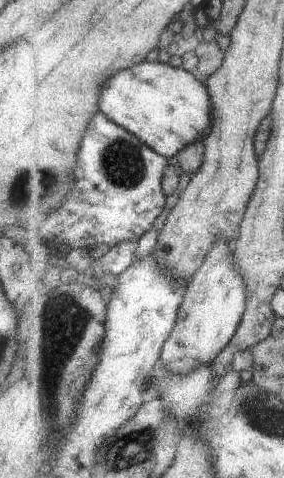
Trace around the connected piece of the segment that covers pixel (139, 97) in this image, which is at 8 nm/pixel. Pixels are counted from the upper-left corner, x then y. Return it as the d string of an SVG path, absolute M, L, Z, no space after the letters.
M143 62L117 72L101 92L99 110L143 139L171 161L196 141L204 142L213 127L213 102L207 87L182 67Z

